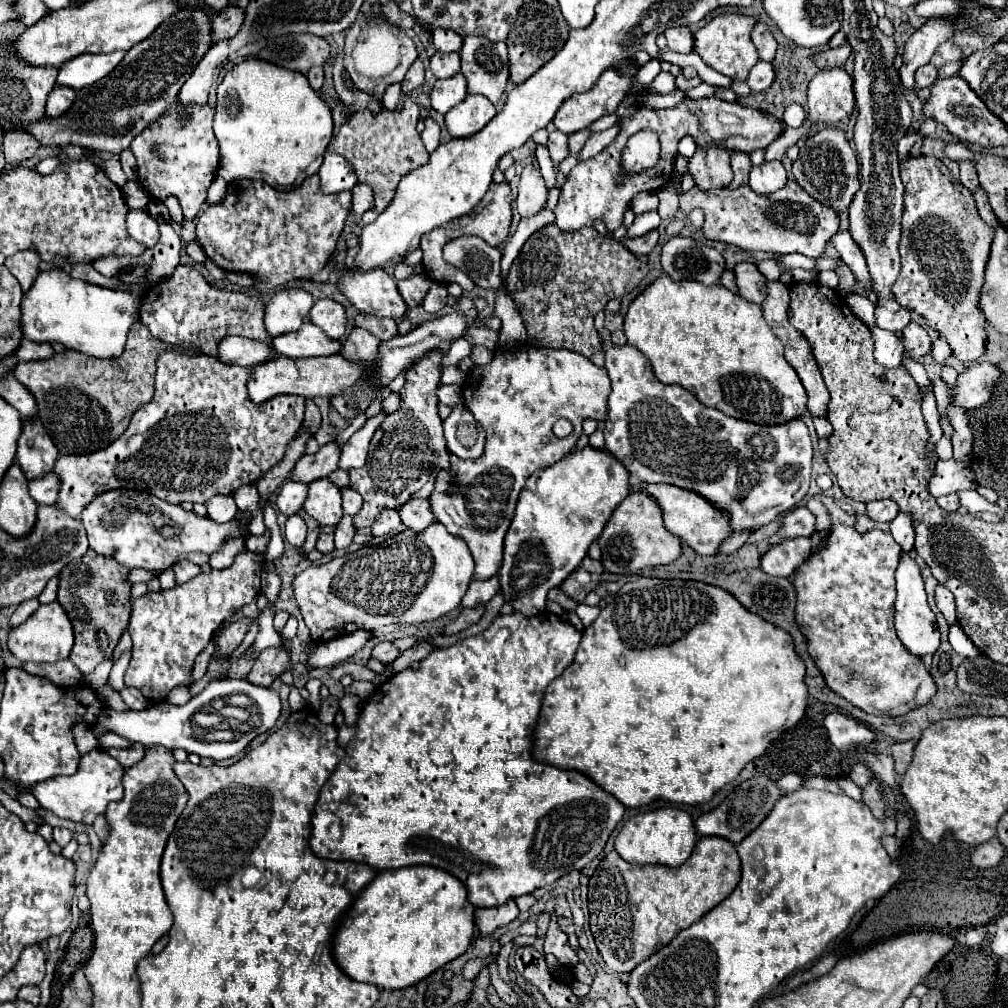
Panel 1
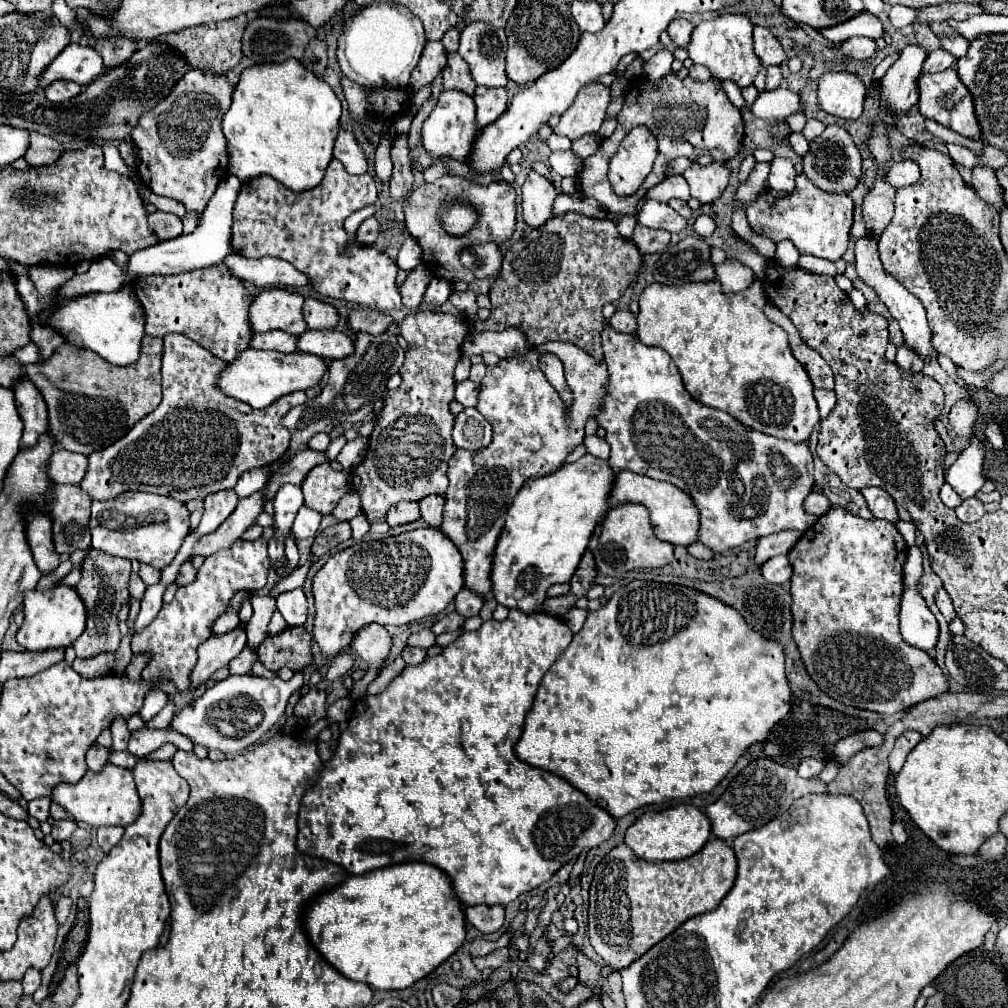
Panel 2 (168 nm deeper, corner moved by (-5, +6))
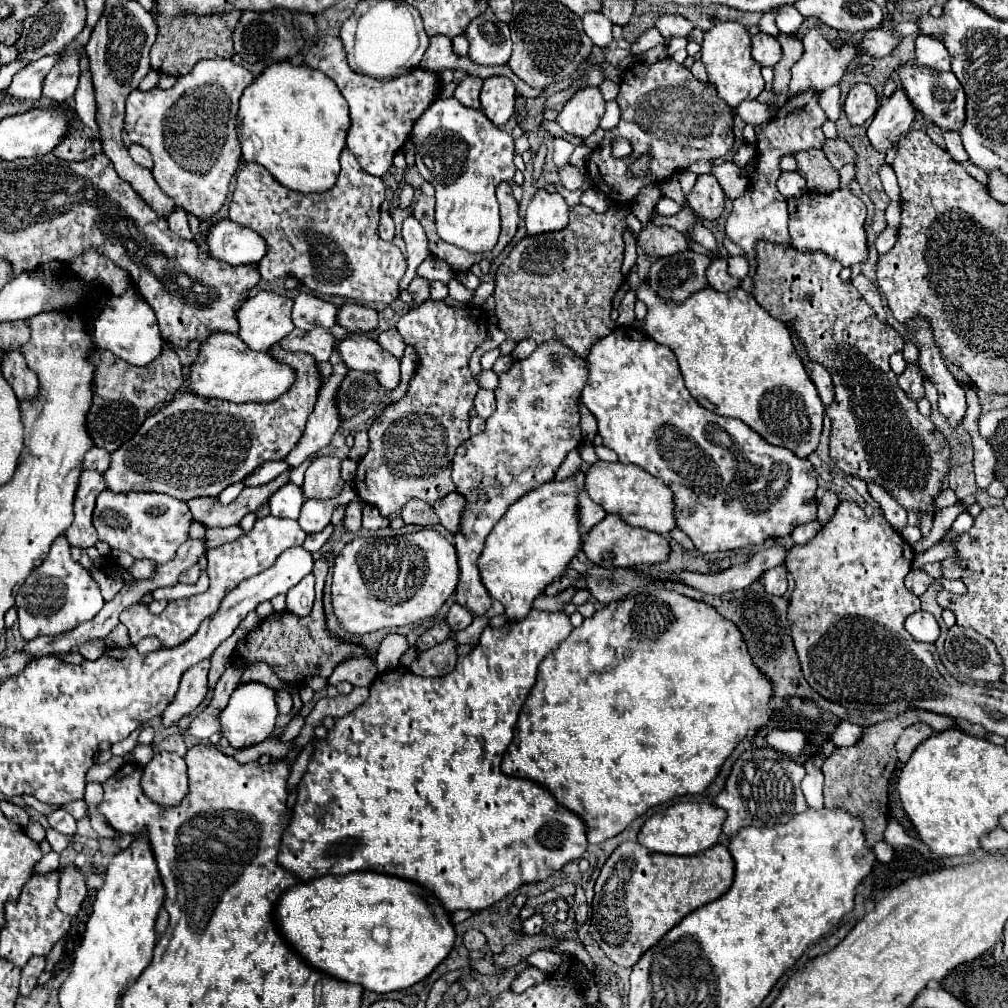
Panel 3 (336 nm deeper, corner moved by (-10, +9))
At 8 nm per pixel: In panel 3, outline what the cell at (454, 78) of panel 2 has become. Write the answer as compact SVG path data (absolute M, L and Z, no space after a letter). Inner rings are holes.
M465 76L463 82L455 90L455 98L459 98L459 102L463 106L471 106L475 110L481 110L481 102L479 102L481 82L483 80L479 76Z

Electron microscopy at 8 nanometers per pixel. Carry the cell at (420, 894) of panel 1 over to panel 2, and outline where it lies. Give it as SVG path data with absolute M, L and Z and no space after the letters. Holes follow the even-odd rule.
M406 861L406 863L398 863L398 865L388 865L382 869L374 869L368 871L364 875L352 875L344 881L344 885L322 893L320 897L316 897L304 913L304 921L306 921L306 933L312 941L312 945L326 957L326 961L340 971L344 977L352 979L352 981L362 981L368 983L372 989L406 989L412 983L420 981L422 977L426 977L430 971L434 971L440 963L444 963L452 953L456 953L456 949L462 947L462 943L466 941L466 917L464 917L464 909L462 909L462 901L458 899L458 895L454 893L454 885L452 879L442 871L436 869L434 865L428 863L416 863L416 861Z

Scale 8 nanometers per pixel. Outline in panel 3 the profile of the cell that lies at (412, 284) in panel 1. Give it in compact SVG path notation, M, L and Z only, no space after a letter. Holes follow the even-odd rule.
M415 276L415 278L411 280L411 284L409 284L407 290L409 290L409 294L413 296L415 304L423 304L425 300L429 300L429 280L425 280L425 278Z

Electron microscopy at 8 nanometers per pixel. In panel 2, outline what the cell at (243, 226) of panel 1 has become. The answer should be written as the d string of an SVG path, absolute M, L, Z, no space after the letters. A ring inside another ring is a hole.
M332 159L320 185L308 191L290 191L268 175L242 183L234 205L232 219L232 251L244 257L280 257L310 277L312 287L336 299L346 299L378 311L400 309L400 293L396 287L398 265L386 253L360 243L348 243L342 227L344 219L354 211L372 205L378 189L374 179L366 175L348 175L338 159Z

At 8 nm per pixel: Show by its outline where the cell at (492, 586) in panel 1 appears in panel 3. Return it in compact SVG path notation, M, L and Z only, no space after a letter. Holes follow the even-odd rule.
M453 604L449 608L449 614L447 614L447 624L451 626L451 632L459 632L459 630L465 630L469 624L471 624L473 616L469 610L463 610L463 606L459 604Z

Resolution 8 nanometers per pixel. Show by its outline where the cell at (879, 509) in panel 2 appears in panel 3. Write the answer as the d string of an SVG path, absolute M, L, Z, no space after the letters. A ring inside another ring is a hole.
M867 484L867 490L869 490L871 498L881 504L887 522L889 522L895 530L903 530L903 528L907 526L907 512L905 512L905 508L899 506L899 504L887 494L887 490L883 490L883 486L879 486L879 484Z

